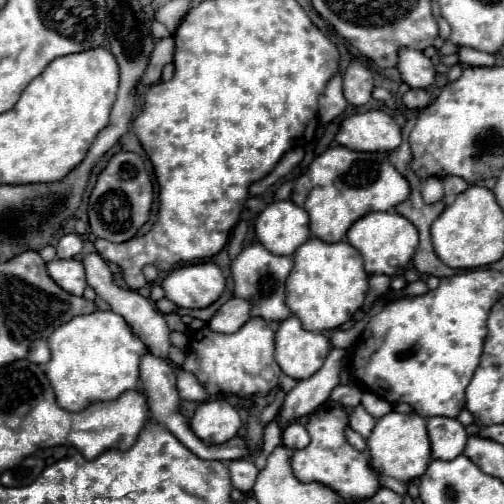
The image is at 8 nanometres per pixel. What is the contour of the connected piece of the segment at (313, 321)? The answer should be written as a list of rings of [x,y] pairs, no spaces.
[[[310,238],[306,244],[302,244],[294,252],[294,268],[286,280],[286,304],[290,312],[300,318],[306,330],[332,330],[332,328],[342,326],[364,304],[366,292],[368,292],[368,274],[364,272],[362,256],[348,242],[342,240],[336,244],[326,244],[324,240]]]

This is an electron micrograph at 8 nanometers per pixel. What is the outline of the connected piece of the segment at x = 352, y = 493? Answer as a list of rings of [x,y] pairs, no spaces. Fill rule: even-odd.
[[[340,406],[314,414],[306,424],[306,430],[310,434],[310,444],[294,452],[292,472],[300,482],[322,482],[324,486],[338,492],[342,498],[368,500],[378,492],[380,484],[376,474],[370,468],[368,456],[364,452],[354,450],[348,444],[344,436],[346,426],[348,426],[348,414]]]

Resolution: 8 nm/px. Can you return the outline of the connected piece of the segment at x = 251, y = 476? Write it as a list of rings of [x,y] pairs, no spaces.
[[[232,460],[232,462],[228,462],[228,470],[230,470],[230,476],[232,476],[234,488],[238,488],[240,492],[252,490],[254,480],[258,476],[258,470],[250,460]]]

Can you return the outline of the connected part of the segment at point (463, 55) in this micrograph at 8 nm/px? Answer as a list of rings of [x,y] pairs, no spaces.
[[[460,48],[458,58],[460,58],[462,64],[468,64],[468,66],[494,66],[496,64],[494,54],[478,52],[478,50],[472,50],[472,48]]]

